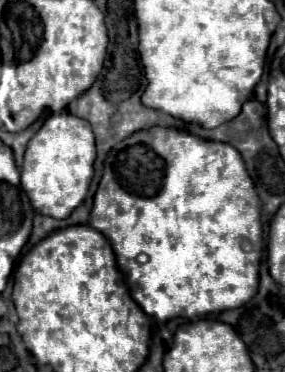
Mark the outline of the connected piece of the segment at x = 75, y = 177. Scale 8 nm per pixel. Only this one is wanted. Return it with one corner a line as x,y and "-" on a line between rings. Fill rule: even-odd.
67,112
51,116
27,146
21,168
21,186
39,214
67,218
83,202
89,190
94,161
95,137
91,132
91,124

